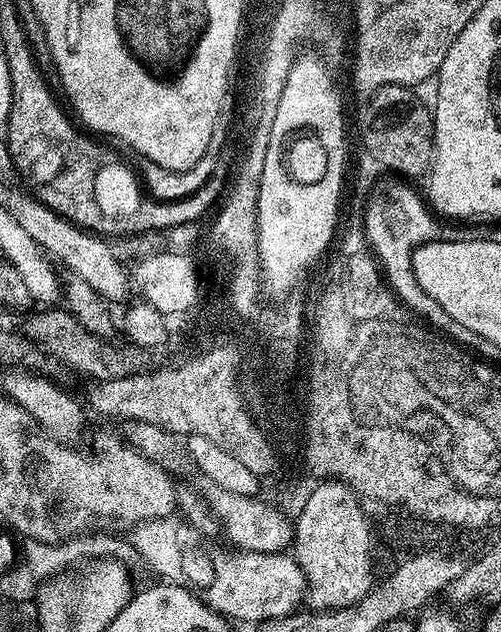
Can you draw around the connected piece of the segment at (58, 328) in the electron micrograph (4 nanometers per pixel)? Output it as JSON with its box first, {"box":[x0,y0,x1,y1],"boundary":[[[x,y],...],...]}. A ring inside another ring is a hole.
{"box":[24,308,143,376],"boundary":[[[42,308],[39,311],[39,314],[31,313],[29,315],[31,318],[26,322],[24,334],[43,354],[51,359],[59,358],[64,365],[71,366],[72,369],[79,370],[82,374],[94,374],[90,376],[129,376],[141,367],[138,365],[141,364],[143,355],[137,349],[121,350],[120,347],[113,346],[113,341],[97,338],[95,334],[90,334],[88,328],[84,328],[84,324],[80,324],[78,317],[70,313],[69,310],[65,308]]]}

